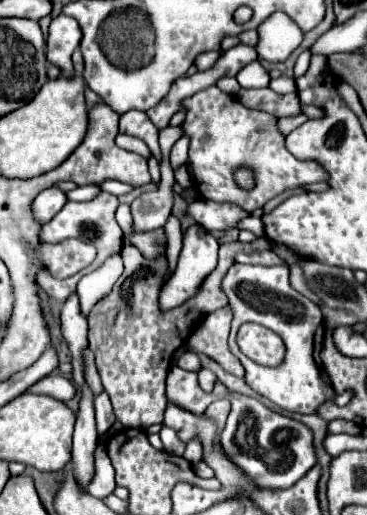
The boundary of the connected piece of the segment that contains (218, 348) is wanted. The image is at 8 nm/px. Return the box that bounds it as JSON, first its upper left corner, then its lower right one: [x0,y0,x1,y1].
[188,306,244,376]

